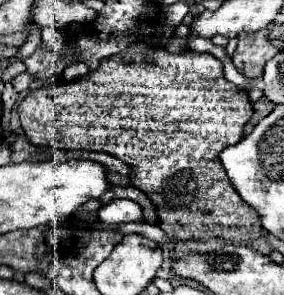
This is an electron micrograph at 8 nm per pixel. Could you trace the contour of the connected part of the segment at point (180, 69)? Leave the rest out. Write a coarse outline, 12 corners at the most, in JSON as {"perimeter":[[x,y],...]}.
{"perimeter":[[143,43],[37,89],[31,145],[109,153],[179,241],[255,241],[219,153],[253,109],[209,53]]}

